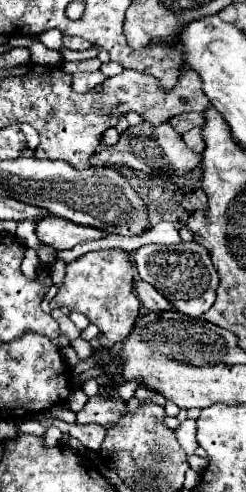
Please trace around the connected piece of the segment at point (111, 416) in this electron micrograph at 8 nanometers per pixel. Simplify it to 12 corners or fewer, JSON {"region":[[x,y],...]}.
{"region":[[90,397],[78,423],[96,423],[108,430],[126,406],[114,397]]}

